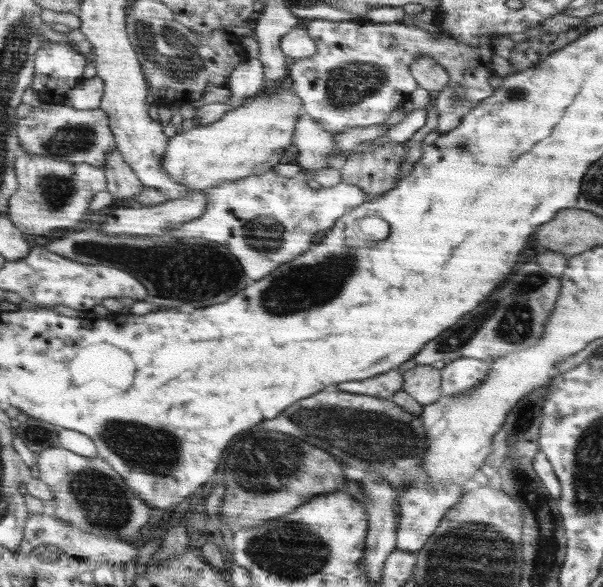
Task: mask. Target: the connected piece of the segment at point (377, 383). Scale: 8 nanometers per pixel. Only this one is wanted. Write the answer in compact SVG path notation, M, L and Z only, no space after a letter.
M392 369L372 379L362 379L356 383L340 383L338 389L346 393L372 395L372 397L388 400L388 397L402 390L402 385L404 385L402 372L399 369Z

